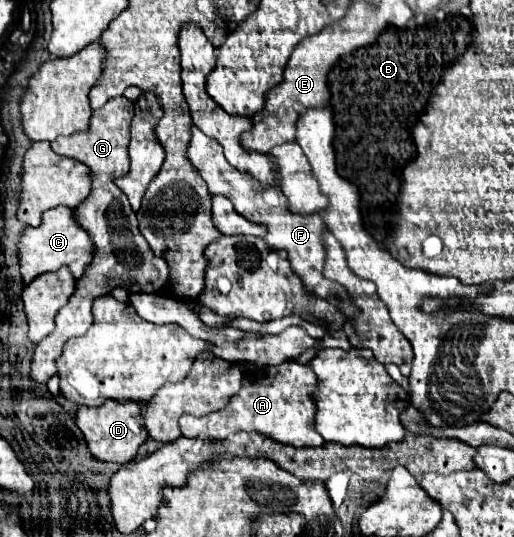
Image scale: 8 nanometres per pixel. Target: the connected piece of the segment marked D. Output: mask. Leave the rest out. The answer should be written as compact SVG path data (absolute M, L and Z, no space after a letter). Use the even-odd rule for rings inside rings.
M105 403L101 407L77 407L75 423L83 433L89 453L105 463L129 463L135 459L137 449L145 443L145 427L141 427L143 403Z

